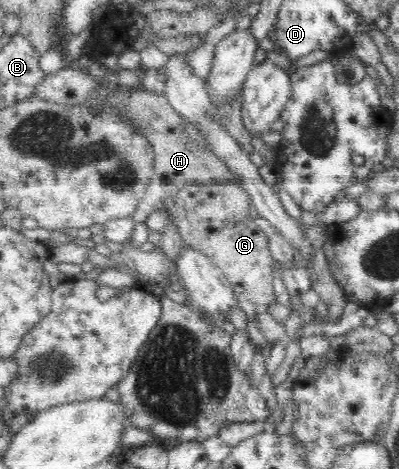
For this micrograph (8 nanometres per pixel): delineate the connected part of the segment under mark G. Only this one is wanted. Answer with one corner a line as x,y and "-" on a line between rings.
234,181
187,184
175,194
174,199
175,209
171,218
185,246
204,253
230,281
238,299
250,300
264,308
276,304
273,290
273,264
276,260
268,248
267,232
257,228
250,218
251,202
241,185

